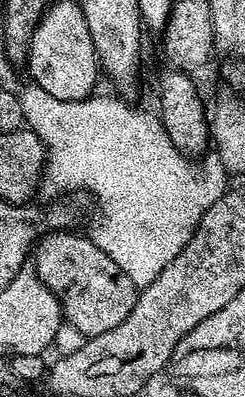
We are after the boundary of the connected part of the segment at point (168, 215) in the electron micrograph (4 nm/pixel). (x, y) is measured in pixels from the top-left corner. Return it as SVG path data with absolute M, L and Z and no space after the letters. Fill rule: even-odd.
M27 83L27 86L23 90L19 89L17 94L21 107L24 108L26 128L33 130L47 147L47 164L41 182L42 188L55 193L51 195L63 195L59 193L65 192L66 189L88 189L99 200L99 209L103 212L103 225L97 226L95 233L93 232L93 239L97 243L97 247L101 247L101 251L105 251L105 255L109 255L109 259L113 259L113 263L117 263L117 267L121 267L121 271L125 271L125 275L129 275L129 279L133 279L135 286L142 287L153 283L153 279L157 279L157 275L161 275L161 271L165 271L165 267L169 267L169 263L173 263L173 259L177 259L177 255L183 250L185 243L189 243L189 239L193 235L195 228L201 223L205 211L209 211L209 207L213 207L213 203L217 203L217 199L221 199L221 195L227 192L229 188L229 182L227 182L229 174L225 163L219 158L219 154L214 151L202 154L201 161L203 161L203 165L199 165L194 169L187 162L190 161L188 154L182 153L177 147L173 147L163 122L159 120L158 116L151 114L150 117L147 113L134 113L127 106L130 104L118 96L115 96L115 98L92 95L86 97L83 101L53 99L53 95L49 95L49 91L45 91L41 86L34 83Z

